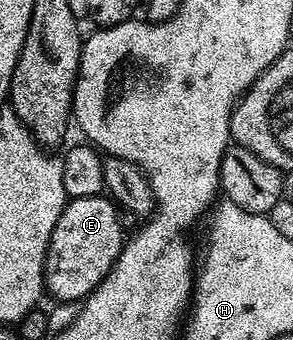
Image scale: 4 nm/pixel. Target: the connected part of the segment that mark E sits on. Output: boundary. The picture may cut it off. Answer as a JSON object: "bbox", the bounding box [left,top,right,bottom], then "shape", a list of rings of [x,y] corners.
{"bbox":[42,196,124,302],"shape":[[[109,196],[71,197],[67,200],[60,219],[56,219],[56,227],[52,227],[52,239],[48,243],[44,271],[42,272],[45,292],[49,296],[51,293],[55,302],[81,302],[106,278],[108,271],[112,271],[116,259],[122,254],[124,244],[121,219],[123,220],[118,206],[110,200]]]}

